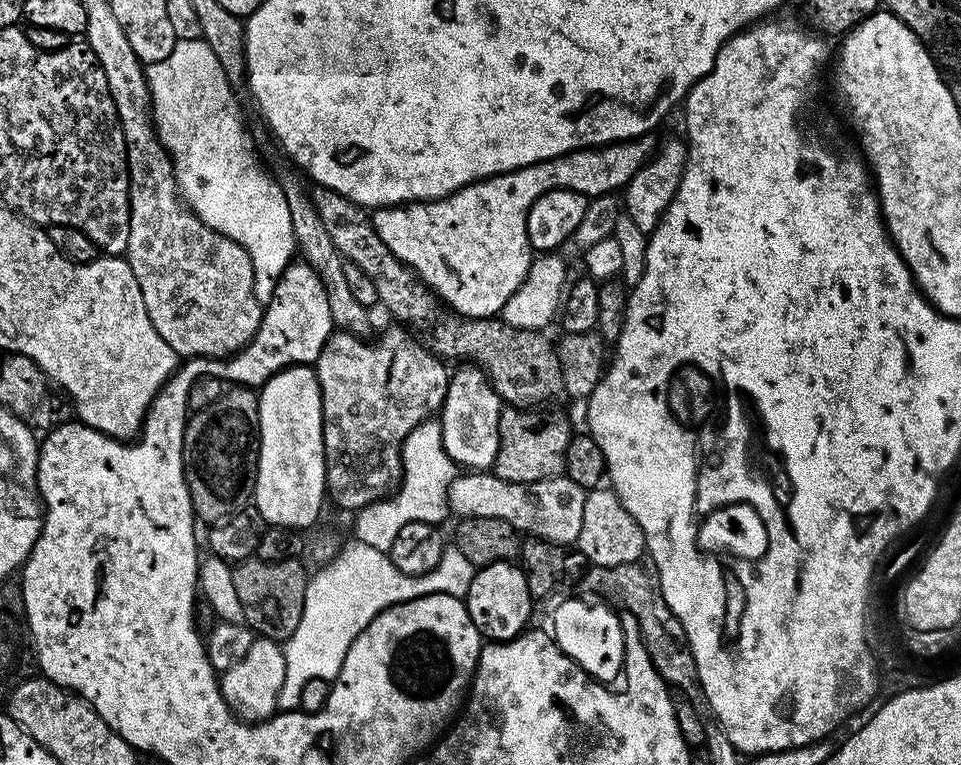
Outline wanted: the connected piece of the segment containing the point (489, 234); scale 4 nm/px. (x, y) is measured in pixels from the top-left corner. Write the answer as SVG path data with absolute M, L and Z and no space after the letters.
M646 135L634 140L625 140L619 144L605 144L598 148L580 148L577 152L567 152L558 158L534 162L530 166L522 166L497 176L491 176L485 180L479 180L441 200L426 200L418 204L397 204L391 208L377 208L371 213L373 228L397 258L402 263L407 264L442 299L451 311L470 319L495 317L497 314L503 313L506 302L514 294L514 290L518 290L518 286L522 286L522 282L526 278L534 259L534 250L530 246L528 235L526 234L526 218L530 214L530 206L534 206L534 202L538 202L538 198L542 198L542 194L550 194L550 190L574 190L578 194L589 198L608 193L619 193L627 188L630 178L634 178L634 174L638 174L638 170L642 170L642 166L647 164L649 156L654 151L654 140L652 144L652 139L651 135Z

